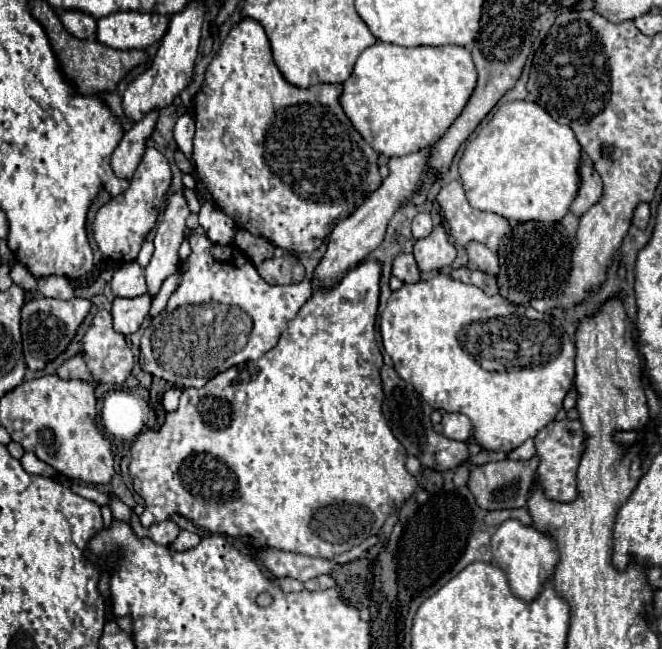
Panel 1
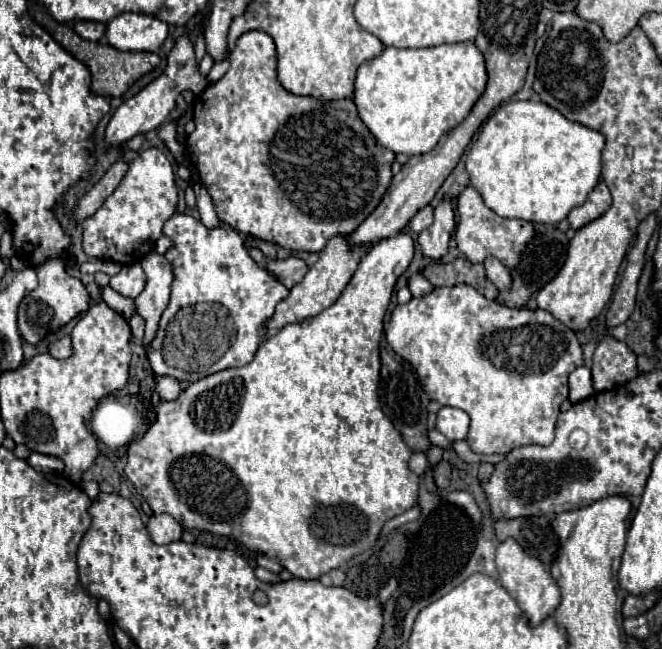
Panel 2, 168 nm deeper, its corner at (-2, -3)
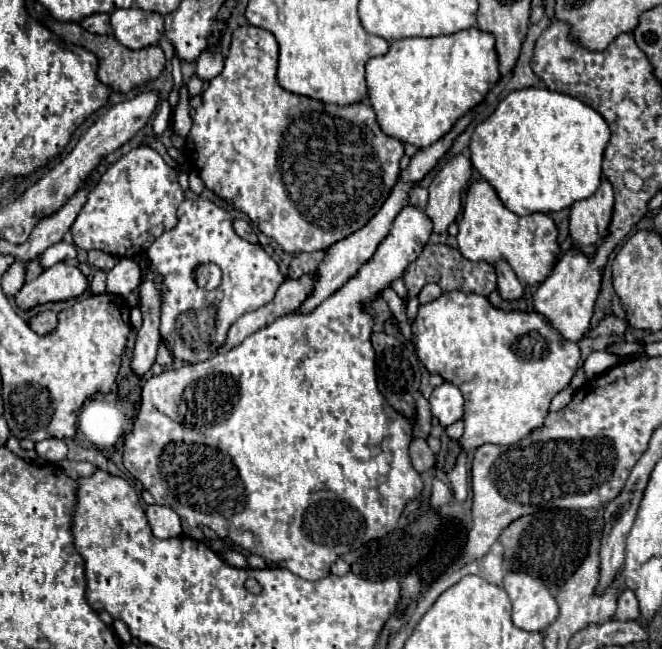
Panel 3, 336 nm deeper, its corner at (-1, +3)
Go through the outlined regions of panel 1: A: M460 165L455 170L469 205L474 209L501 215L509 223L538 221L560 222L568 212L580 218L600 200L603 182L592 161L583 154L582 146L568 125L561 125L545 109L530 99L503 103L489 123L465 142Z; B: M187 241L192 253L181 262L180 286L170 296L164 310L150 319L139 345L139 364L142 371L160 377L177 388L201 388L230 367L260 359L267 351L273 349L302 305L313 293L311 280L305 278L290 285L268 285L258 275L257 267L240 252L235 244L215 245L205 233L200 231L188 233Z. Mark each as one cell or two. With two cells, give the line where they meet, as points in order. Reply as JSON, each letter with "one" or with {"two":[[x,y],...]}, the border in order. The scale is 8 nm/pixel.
{"A":{"two":[[583,154],[580,157],[577,170],[577,193],[573,198],[569,211]]},"B":"one"}

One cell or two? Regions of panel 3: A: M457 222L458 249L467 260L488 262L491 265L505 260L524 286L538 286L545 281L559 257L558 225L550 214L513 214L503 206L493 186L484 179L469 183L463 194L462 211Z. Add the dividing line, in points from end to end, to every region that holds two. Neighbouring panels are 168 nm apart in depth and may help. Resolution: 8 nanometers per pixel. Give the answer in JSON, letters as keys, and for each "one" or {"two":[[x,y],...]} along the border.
{"A":"one"}

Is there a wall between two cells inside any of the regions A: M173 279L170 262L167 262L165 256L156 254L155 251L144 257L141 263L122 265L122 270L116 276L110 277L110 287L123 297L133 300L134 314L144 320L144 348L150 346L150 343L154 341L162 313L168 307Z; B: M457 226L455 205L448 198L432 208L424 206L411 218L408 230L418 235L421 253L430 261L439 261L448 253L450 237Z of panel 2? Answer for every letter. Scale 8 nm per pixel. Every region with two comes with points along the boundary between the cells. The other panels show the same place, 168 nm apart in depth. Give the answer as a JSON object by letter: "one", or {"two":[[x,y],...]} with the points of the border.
{"A":{"two":[[141,263],[141,269],[145,275],[145,285],[133,301]]},"B":{"two":[[433,209],[433,219],[417,234]]}}

